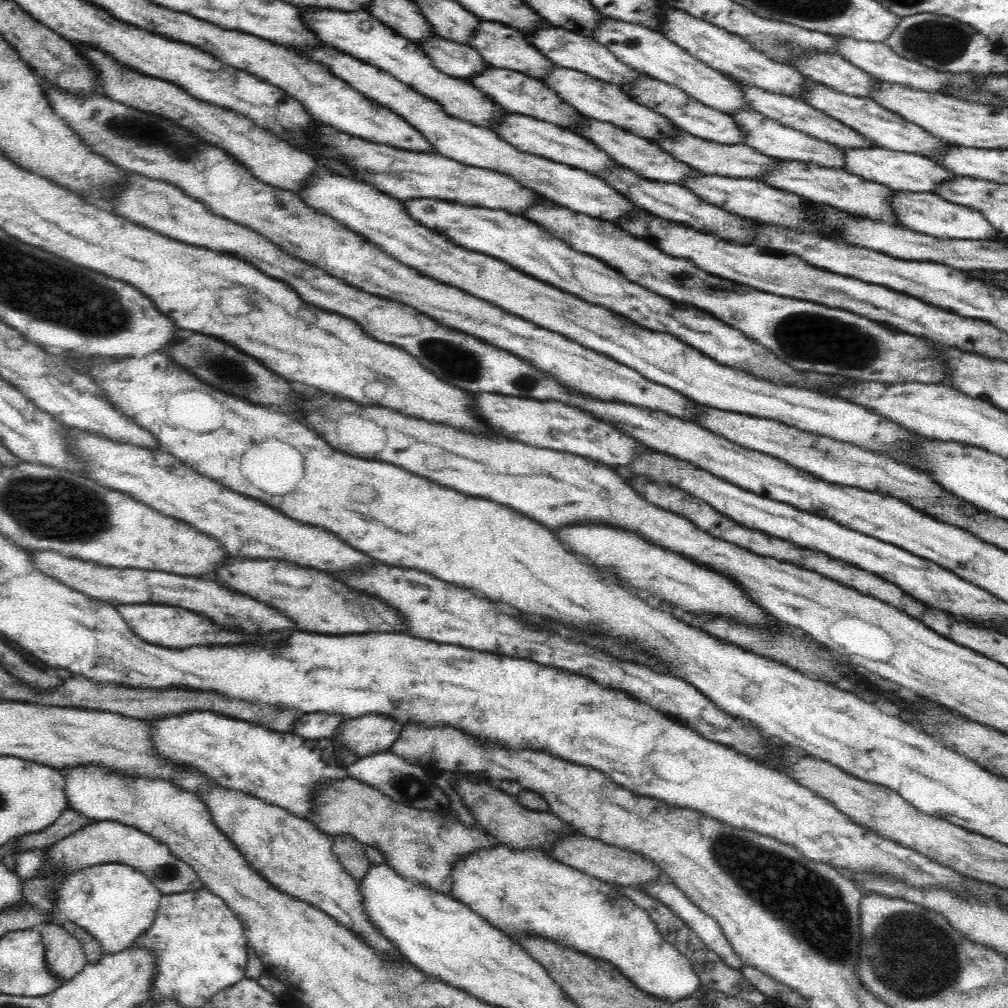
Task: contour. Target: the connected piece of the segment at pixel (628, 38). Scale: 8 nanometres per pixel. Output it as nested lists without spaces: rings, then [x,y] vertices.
[[[605,18],[598,25],[594,40],[612,51],[621,63],[628,64],[630,68],[652,79],[679,88],[696,102],[708,108],[714,108],[727,115],[732,115],[732,112],[742,112],[742,110],[744,112],[754,111],[754,107],[748,106],[748,101],[744,99],[744,91],[740,90],[740,86],[733,84],[733,80],[730,80],[728,75],[713,70],[668,38],[642,25]]]

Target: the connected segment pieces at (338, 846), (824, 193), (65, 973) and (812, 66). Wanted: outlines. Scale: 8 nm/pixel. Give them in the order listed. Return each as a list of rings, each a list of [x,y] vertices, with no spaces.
[[[338,834],[330,837],[332,850],[338,857],[338,861],[343,865],[344,870],[360,883],[360,880],[364,880],[368,870],[373,866],[365,855],[362,844],[349,834],[348,836]]]
[[[776,159],[776,167],[765,174],[762,181],[777,189],[804,197],[813,204],[826,204],[830,208],[846,212],[848,216],[863,217],[864,220],[883,221],[884,224],[895,225],[895,228],[905,228],[896,213],[892,211],[891,188],[878,184],[861,176],[853,175],[846,170],[821,168],[818,164],[802,164],[799,161]]]
[[[46,924],[39,931],[43,936],[45,961],[52,977],[59,978],[63,985],[84,971],[87,959],[79,940],[70,936],[59,924]]]
[[[812,52],[797,57],[792,68],[808,80],[826,85],[846,96],[872,99],[872,86],[877,80],[840,54]]]

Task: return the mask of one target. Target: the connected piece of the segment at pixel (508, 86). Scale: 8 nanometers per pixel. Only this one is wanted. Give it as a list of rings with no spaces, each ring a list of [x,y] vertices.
[[[491,66],[490,69],[485,69],[484,73],[478,73],[476,77],[468,78],[467,81],[472,83],[474,87],[478,87],[485,95],[490,95],[507,112],[531,116],[536,120],[543,120],[564,130],[574,131],[583,117],[580,111],[576,110],[570,103],[566,103],[548,85],[511,69],[498,69]]]

